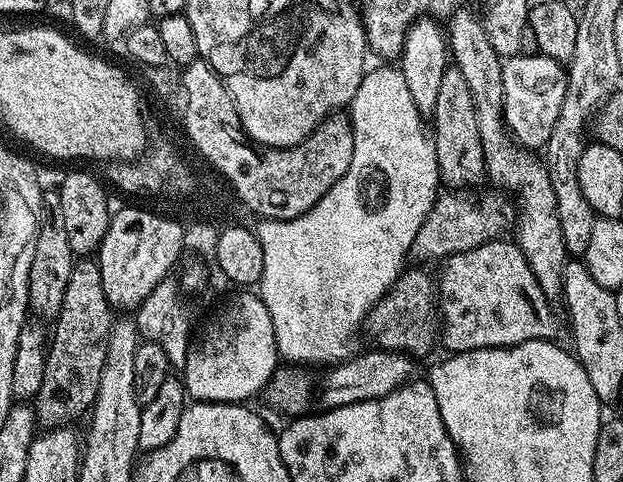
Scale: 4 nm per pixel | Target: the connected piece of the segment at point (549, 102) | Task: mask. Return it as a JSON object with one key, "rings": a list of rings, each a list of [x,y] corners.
{"rings":[[[518,53],[503,63],[503,84],[503,122],[507,133],[529,150],[546,147],[549,132],[553,132],[553,124],[557,124],[561,112],[561,100],[565,100],[567,71],[564,63],[541,53]]]}

